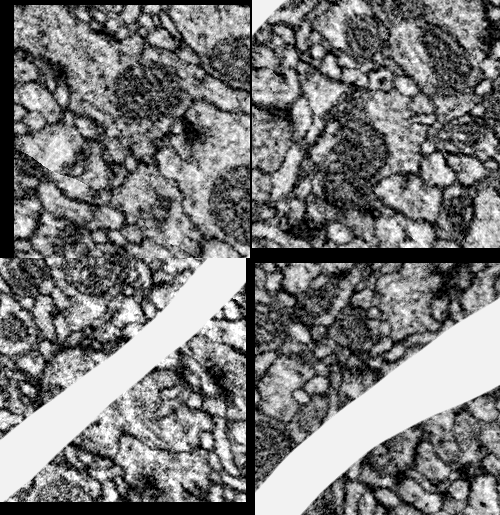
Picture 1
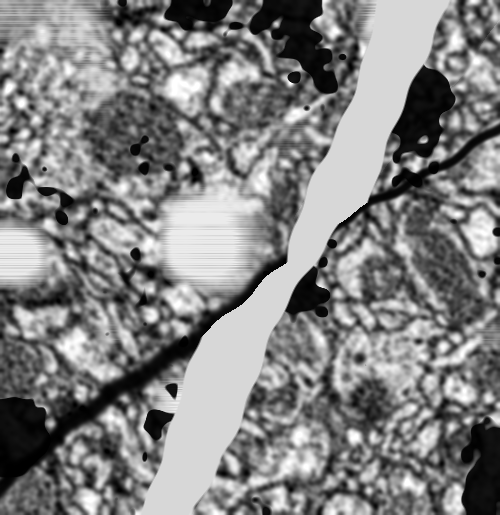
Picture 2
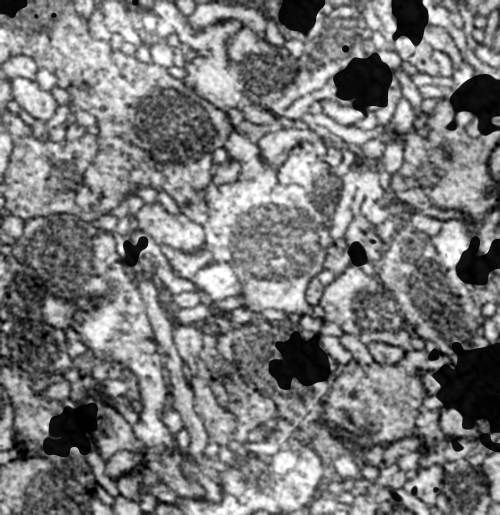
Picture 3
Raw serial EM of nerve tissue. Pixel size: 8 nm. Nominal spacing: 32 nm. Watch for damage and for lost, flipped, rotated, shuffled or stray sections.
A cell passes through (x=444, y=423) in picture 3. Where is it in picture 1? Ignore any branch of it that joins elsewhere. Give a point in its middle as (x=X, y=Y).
(x=469, y=171)

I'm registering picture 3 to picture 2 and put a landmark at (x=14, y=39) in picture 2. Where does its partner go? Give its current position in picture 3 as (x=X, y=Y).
(x=47, y=32)

